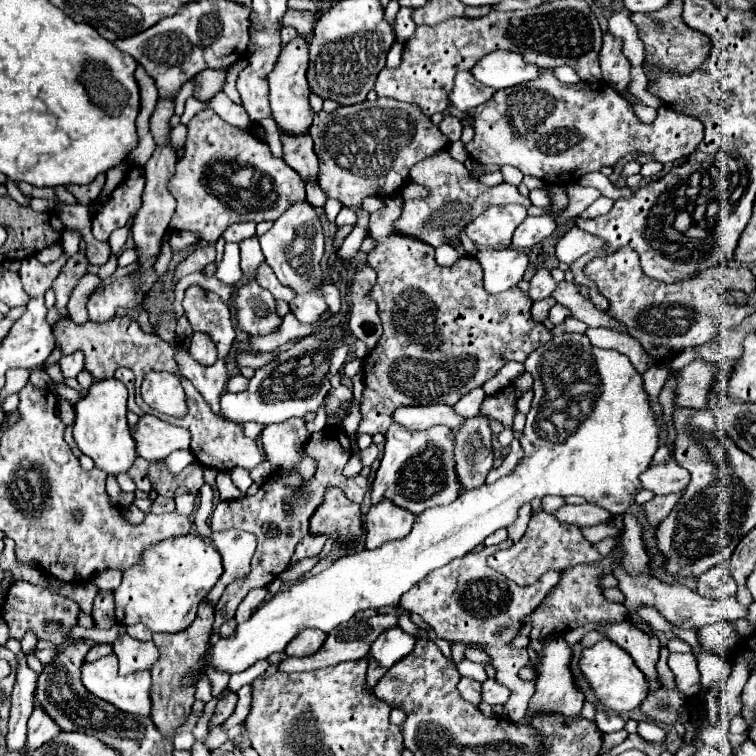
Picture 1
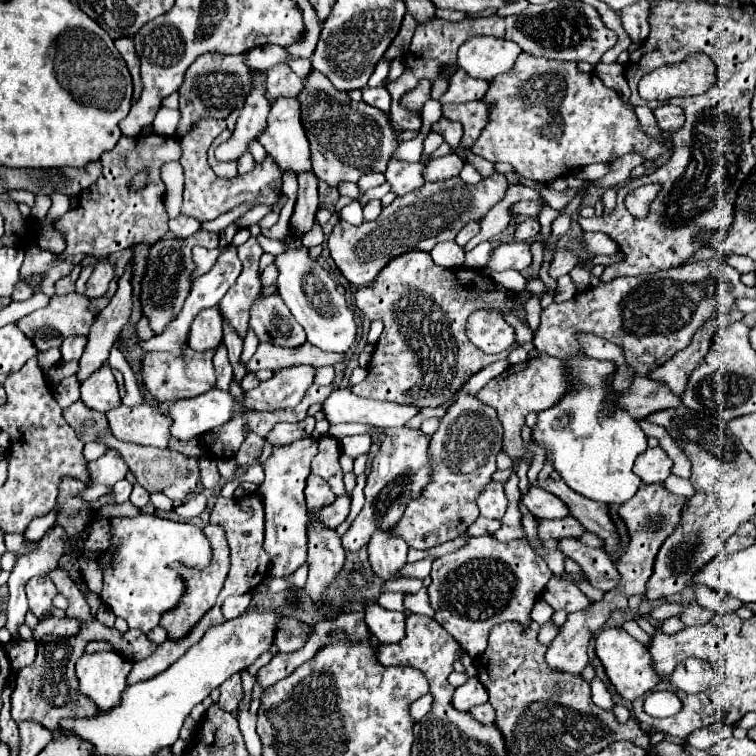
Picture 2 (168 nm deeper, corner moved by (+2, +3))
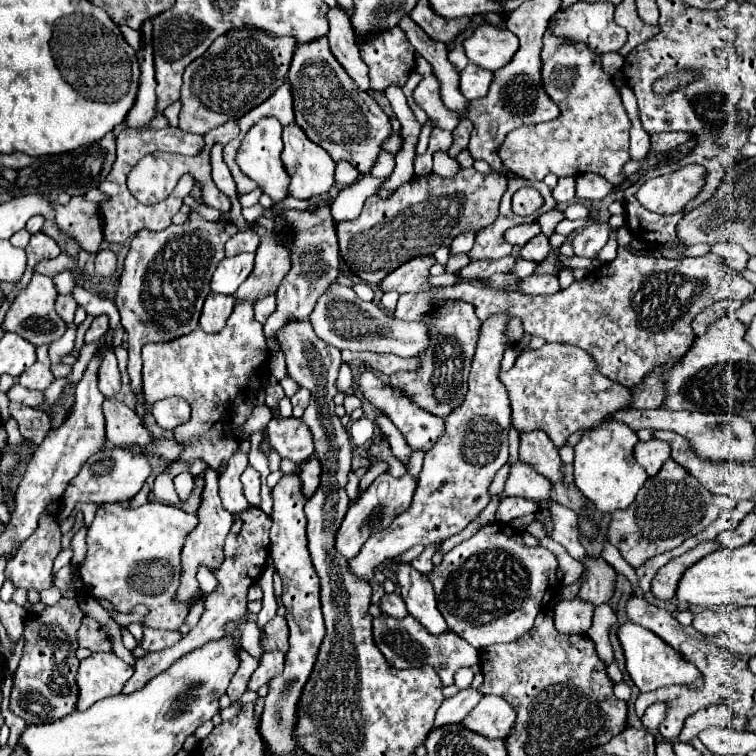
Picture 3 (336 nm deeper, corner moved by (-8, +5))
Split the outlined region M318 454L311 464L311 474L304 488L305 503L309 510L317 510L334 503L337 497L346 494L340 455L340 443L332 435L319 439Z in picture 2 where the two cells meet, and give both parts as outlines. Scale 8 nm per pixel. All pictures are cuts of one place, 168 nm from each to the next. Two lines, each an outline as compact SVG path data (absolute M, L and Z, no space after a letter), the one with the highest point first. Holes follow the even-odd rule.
M324 435L318 442L318 454L312 461L311 474L326 480L333 493L340 497L346 494L340 465L340 455L343 453L340 443L332 435Z
M314 474L307 477L304 496L307 508L319 512L321 508L326 508L326 506L334 503L337 498L330 485L327 485L327 481Z

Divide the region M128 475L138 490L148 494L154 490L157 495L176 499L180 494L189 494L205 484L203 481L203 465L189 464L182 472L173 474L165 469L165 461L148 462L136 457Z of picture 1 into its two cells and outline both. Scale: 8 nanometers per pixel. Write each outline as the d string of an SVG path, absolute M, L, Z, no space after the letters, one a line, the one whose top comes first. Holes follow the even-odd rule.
M136 457L131 468L127 471L130 478L132 478L133 482L135 482L137 489L145 492L146 494L152 490L151 482L148 479L149 464L151 464L151 462L148 462L148 460Z
M165 461L151 462L148 467L148 479L157 495L176 499L180 494L189 494L205 484L203 465L189 464L182 472L173 474L165 469Z

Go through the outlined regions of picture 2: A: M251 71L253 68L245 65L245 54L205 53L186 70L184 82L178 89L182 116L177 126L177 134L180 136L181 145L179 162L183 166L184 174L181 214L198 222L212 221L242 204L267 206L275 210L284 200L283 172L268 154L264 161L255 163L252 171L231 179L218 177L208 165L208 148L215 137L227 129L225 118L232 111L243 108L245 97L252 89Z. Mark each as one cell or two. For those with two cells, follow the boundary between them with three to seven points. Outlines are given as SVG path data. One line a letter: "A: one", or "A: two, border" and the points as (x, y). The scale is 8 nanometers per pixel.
A: two, border (224, 118), (210, 116), (200, 118), (180, 137)

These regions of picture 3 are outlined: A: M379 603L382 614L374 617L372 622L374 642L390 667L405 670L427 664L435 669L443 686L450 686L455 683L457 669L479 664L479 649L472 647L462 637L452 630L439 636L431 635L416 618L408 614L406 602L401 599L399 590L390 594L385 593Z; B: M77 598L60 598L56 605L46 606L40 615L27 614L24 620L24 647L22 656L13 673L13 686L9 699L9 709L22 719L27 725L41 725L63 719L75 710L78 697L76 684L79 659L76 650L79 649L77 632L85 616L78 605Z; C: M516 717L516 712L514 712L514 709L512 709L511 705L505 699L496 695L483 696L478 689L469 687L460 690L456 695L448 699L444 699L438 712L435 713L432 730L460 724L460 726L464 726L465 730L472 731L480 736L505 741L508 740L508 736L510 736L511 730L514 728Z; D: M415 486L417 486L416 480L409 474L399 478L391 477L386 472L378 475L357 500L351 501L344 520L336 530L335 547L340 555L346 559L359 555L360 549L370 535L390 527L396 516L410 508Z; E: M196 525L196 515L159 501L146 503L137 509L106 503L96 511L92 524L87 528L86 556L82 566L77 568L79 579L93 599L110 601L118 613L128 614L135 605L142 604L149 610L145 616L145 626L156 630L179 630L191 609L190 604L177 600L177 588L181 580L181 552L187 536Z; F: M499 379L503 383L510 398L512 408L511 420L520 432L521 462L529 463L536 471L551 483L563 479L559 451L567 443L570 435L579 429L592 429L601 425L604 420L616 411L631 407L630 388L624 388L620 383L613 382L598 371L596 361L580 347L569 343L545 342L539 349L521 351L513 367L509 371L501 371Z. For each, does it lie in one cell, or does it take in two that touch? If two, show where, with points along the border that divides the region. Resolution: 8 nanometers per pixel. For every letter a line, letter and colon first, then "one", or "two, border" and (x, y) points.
A: two, border (382, 614), (390, 614), (398, 618), (408, 614)
B: one
C: two, border (482, 695), (470, 710), (460, 723)
D: one
E: one
F: two, border (520, 433), (524, 430), (540, 428), (558, 449)

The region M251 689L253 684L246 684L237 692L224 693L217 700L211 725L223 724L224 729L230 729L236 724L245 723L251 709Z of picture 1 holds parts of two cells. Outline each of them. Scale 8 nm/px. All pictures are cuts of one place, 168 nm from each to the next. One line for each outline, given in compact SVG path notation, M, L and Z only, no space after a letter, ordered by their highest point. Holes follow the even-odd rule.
M246 684L246 686L242 686L242 688L237 691L239 699L236 709L234 709L233 714L229 716L225 722L223 722L224 729L230 729L236 724L245 723L251 709L251 689L253 689L253 684Z
M229 691L224 693L220 699L217 700L215 712L211 721L211 725L223 724L236 709L239 696L237 692Z

